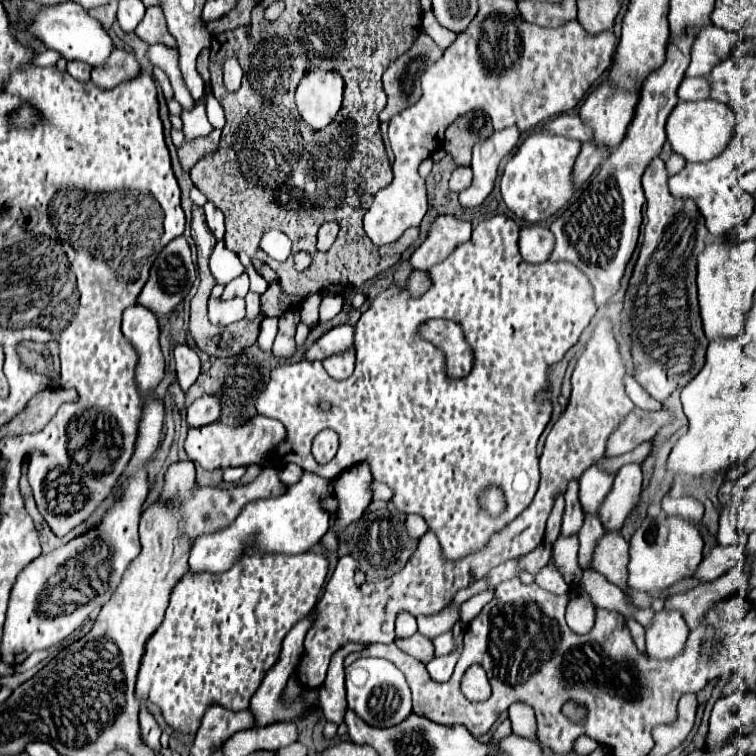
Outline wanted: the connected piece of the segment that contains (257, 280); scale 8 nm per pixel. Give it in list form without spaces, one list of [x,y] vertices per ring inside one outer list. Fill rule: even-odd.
[[[243,252],[238,254],[240,261],[246,266],[245,272],[249,276],[250,280],[250,290],[254,290],[256,293],[262,295],[268,289],[269,284],[256,273],[256,269],[251,262],[251,258],[244,254]]]

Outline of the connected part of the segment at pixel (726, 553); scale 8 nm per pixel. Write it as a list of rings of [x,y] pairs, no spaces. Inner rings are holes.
[[[716,545],[698,565],[698,569],[690,575],[692,579],[696,579],[698,583],[710,583],[714,579],[718,579],[720,575],[724,575],[726,571],[730,571],[732,567],[744,563],[746,567],[750,567],[744,561],[744,549],[738,545]]]

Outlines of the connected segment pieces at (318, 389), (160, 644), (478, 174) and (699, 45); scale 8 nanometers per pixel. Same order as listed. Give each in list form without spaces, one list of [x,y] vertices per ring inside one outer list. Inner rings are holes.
[[[494,215],[494,217],[478,223],[478,227],[474,227],[472,237],[466,243],[458,245],[444,261],[440,261],[440,263],[436,263],[434,267],[428,269],[432,285],[430,285],[430,289],[424,295],[412,297],[408,293],[408,289],[398,289],[396,285],[390,285],[386,291],[382,291],[380,295],[376,295],[376,299],[372,299],[368,311],[362,313],[362,317],[358,319],[358,323],[354,327],[356,369],[354,369],[352,377],[348,377],[346,381],[332,381],[330,375],[326,373],[326,369],[320,365],[320,361],[282,363],[282,365],[276,365],[272,369],[270,381],[266,383],[266,387],[262,389],[262,393],[258,395],[258,399],[254,403],[258,415],[278,419],[286,427],[286,439],[284,439],[284,443],[290,447],[290,453],[294,455],[294,459],[290,459],[290,461],[296,463],[296,465],[300,465],[304,471],[316,473],[316,475],[324,477],[326,481],[334,481],[342,471],[350,469],[354,463],[368,461],[374,479],[382,481],[382,483],[386,483],[388,487],[394,489],[392,503],[400,511],[404,511],[404,513],[418,513],[418,515],[422,515],[426,519],[426,523],[430,525],[430,531],[434,531],[438,535],[446,559],[460,559],[460,557],[466,557],[466,555],[474,553],[476,549],[482,549],[496,531],[504,529],[512,519],[516,519],[530,505],[530,501],[534,499],[536,487],[538,487],[538,481],[540,481],[538,457],[536,457],[536,443],[538,443],[538,437],[542,435],[546,423],[550,421],[550,413],[552,413],[552,401],[550,399],[538,399],[538,395],[548,389],[548,367],[554,365],[554,363],[558,363],[566,355],[566,351],[578,341],[580,333],[588,327],[592,315],[596,313],[596,305],[592,301],[592,285],[590,285],[588,277],[582,277],[582,271],[578,267],[566,263],[566,261],[562,261],[562,263],[538,263],[538,265],[530,265],[530,263],[522,261],[520,251],[518,251],[518,231],[520,231],[520,227],[516,225],[516,221],[512,217],[508,217],[508,215]],[[428,319],[450,319],[450,321],[456,321],[464,329],[466,341],[474,347],[474,355],[478,359],[478,361],[474,361],[474,369],[472,369],[472,373],[468,377],[464,377],[464,379],[452,379],[446,373],[446,357],[444,357],[444,353],[438,347],[434,347],[432,343],[424,341],[418,335],[420,325],[424,321],[428,321]],[[320,401],[326,401],[326,403],[332,405],[328,413],[322,413],[318,409]],[[322,429],[332,429],[340,437],[340,449],[338,449],[336,457],[330,461],[330,465],[318,465],[314,461],[314,457],[312,457],[312,453],[310,453],[312,439]],[[486,487],[498,487],[498,489],[504,491],[506,509],[498,517],[492,517],[480,505],[480,493]]]
[[[246,549],[246,553],[242,553],[242,557],[222,575],[184,573],[172,589],[164,623],[146,645],[136,683],[138,699],[156,703],[166,723],[182,733],[196,733],[210,705],[220,705],[230,711],[248,709],[248,701],[262,683],[262,677],[268,673],[270,665],[278,661],[282,639],[298,619],[314,609],[326,575],[328,559],[322,553],[272,555],[258,553],[256,549]]]
[[[508,127],[490,135],[483,141],[481,147],[479,142],[473,147],[471,161],[473,180],[471,185],[458,195],[462,207],[482,205],[482,201],[490,195],[494,187],[498,175],[498,163],[514,149],[518,137],[520,137],[518,127]]]
[[[706,25],[702,33],[698,33],[698,37],[694,39],[692,61],[686,71],[686,77],[706,77],[706,73],[710,73],[714,65],[718,65],[730,55],[736,41],[736,33],[728,33],[714,25]]]

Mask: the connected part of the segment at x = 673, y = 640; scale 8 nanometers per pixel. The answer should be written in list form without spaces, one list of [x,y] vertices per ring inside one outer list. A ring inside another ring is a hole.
[[[662,609],[646,629],[646,653],[656,659],[672,659],[682,653],[688,633],[690,629],[678,611]]]

